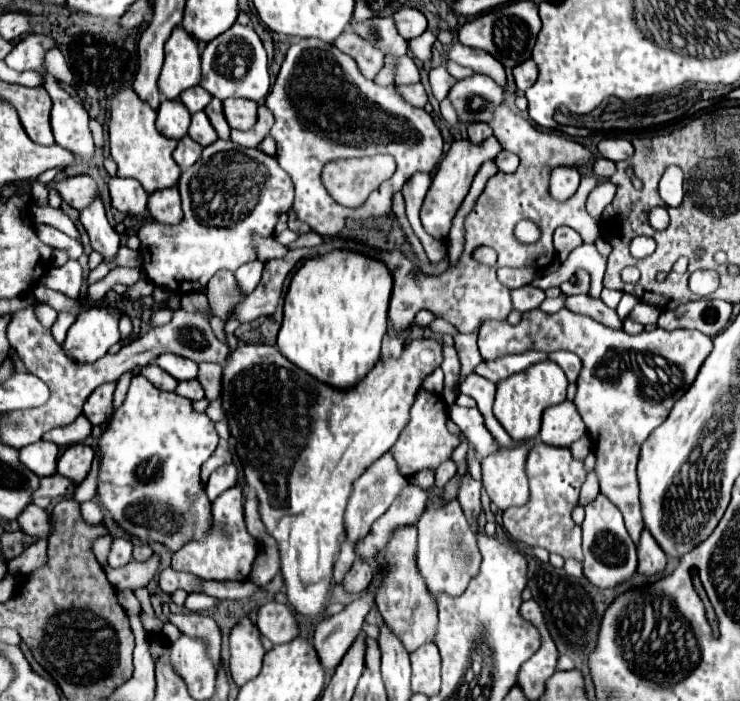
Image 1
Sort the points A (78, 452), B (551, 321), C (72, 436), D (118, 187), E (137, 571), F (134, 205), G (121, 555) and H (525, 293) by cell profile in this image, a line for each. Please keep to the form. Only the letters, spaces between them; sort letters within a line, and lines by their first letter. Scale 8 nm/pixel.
A
B
C
D F
E
G
H

